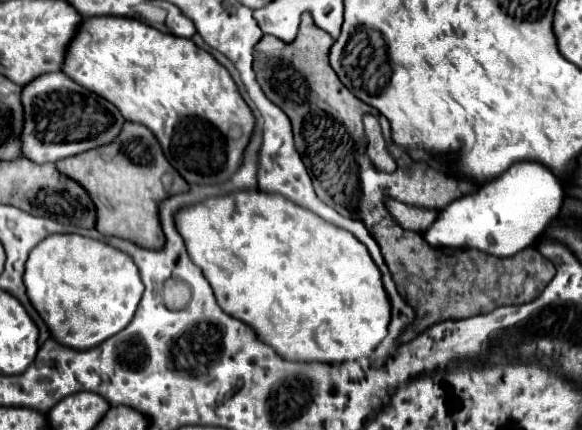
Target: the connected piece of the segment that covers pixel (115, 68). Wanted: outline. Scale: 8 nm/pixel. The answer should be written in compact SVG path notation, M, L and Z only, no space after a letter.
M83 19L73 43L69 43L69 51L65 51L65 67L61 67L61 71L69 79L77 81L77 85L85 87L87 91L95 91L95 95L101 95L103 99L113 103L127 121L135 121L135 123L149 127L153 131L153 135L157 137L157 141L161 143L161 149L165 151L165 157L169 159L169 163L179 171L181 177L187 179L187 183L199 183L199 185L201 183L223 183L229 179L229 175L233 175L239 169L239 165L243 161L243 149L245 149L249 135L253 131L253 125L255 125L253 113L247 107L247 103L243 101L243 97L239 95L237 85L233 83L229 71L223 65L219 65L207 51L199 49L191 39L177 39L175 35L161 33L155 27L151 27L139 19Z

